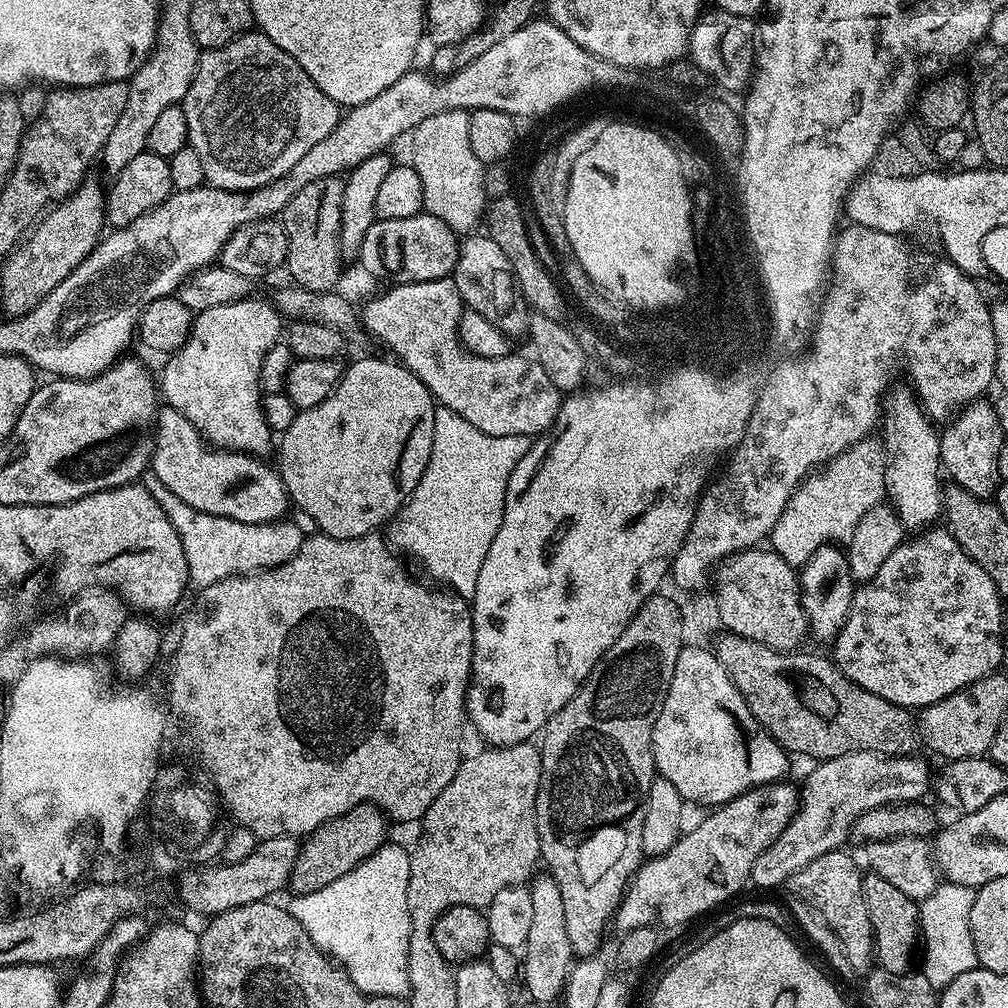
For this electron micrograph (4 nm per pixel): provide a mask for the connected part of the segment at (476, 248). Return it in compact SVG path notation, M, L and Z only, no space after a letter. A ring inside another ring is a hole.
M486 234L469 235L460 245L460 257L456 263L454 279L456 289L460 291L461 301L471 311L494 322L494 326L498 326L498 330L507 333L510 338L523 337L527 333L530 309L524 297L520 295L510 262L506 254L502 254L498 242L494 242Z

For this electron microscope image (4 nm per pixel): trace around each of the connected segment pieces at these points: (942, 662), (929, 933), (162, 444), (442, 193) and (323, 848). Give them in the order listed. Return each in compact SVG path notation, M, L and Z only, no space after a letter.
M933 526L913 536L916 537L913 540L912 537L905 539L903 544L896 547L894 554L890 554L890 558L886 558L886 562L882 562L882 570L878 570L878 574L874 574L874 578L863 581L855 589L846 622L840 628L835 640L831 641L830 656L835 661L838 670L863 690L868 690L902 708L919 710L929 708L934 702L955 692L961 692L963 688L969 688L974 682L993 675L999 669L996 667L1004 660L1004 644L1000 641L1000 635L1004 632L1004 608L1000 605L1002 597L996 591L990 574L986 574L986 570L982 570L982 566L978 566L978 562L974 562L970 558L970 554L966 554L966 550L962 550L962 546L958 546L958 542L947 527Z
M942 882L937 885L934 894L920 902L921 937L926 946L924 966L920 970L932 988L942 990L958 975L979 967L970 933L970 913L975 897L975 889Z
M164 406L157 411L150 468L158 474L159 481L171 493L178 494L182 502L198 511L246 523L274 523L285 519L290 509L288 491L279 471L273 465L271 468L266 461L246 452L233 452L231 448L217 448L209 444L178 410Z
M446 110L426 118L411 133L412 160L410 167L422 178L424 211L446 222L458 234L472 234L481 227L486 216L484 194L485 165L470 150L469 113L462 110Z
M359 804L346 810L346 814L318 826L301 843L292 871L291 891L297 896L305 896L314 890L322 890L322 886L330 886L330 882L338 882L342 874L350 874L354 866L373 856L386 843L388 827L389 821L374 804Z

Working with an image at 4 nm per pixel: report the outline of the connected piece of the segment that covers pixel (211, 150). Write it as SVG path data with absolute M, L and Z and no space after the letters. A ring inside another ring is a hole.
M249 30L226 42L226 46L203 49L182 107L188 123L188 143L202 162L205 181L227 192L250 192L282 180L310 146L318 146L338 126L342 115L340 105L314 86L314 78L259 30Z

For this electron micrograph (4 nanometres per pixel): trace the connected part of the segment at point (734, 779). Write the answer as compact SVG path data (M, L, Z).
M704 646L683 647L678 654L674 678L670 678L670 690L654 722L652 753L657 773L663 779L674 782L674 790L678 790L678 794L685 801L712 804L708 806L729 804L735 796L741 796L751 788L761 788L763 784L783 781L787 777L784 775L788 772L790 759L785 748L756 721L715 651Z

